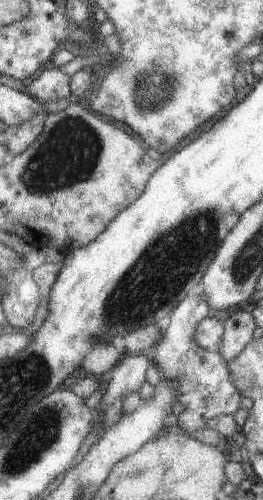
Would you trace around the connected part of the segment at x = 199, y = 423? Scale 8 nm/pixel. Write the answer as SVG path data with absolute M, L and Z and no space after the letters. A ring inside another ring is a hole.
M200 289L182 299L170 313L170 325L160 337L154 355L154 367L162 373L162 377L180 381L178 401L184 405L184 411L180 413L176 425L184 431L202 431L206 421L220 415L234 415L240 409L240 401L244 399L230 377L228 363L216 351L204 351L194 343L194 329L202 319L206 319L210 309L212 307L206 303Z

